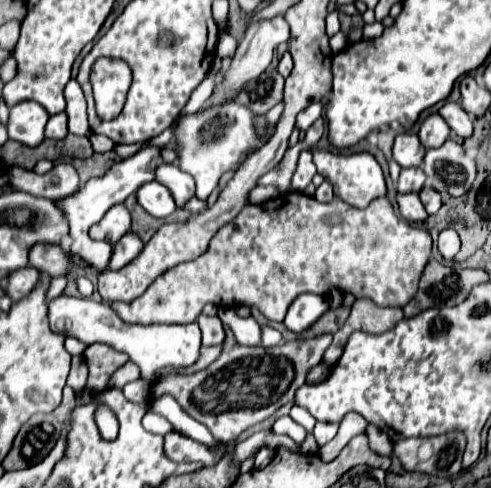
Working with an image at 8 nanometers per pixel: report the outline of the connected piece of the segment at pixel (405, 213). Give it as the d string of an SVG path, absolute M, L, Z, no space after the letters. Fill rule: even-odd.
M396 193L400 215L412 223L428 219L428 213L424 211L424 205L418 197L418 193Z

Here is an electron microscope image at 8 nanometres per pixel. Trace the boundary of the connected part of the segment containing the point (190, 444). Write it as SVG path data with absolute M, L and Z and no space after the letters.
M170 431L168 435L164 435L164 451L168 455L168 459L172 459L174 463L190 463L190 461L198 461L204 467L214 467L224 451L224 445L218 445L216 449L210 449L204 443L198 443L178 431Z

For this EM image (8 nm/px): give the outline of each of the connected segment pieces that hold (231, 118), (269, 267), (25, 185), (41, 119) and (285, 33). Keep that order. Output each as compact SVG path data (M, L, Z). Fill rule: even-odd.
M236 101L222 103L222 107L210 107L200 109L192 115L182 115L172 125L174 131L174 151L178 153L178 167L186 173L190 173L196 181L196 197L200 201L206 201L210 193L218 187L218 181L228 171L238 171L242 163L262 147L270 135L274 133L276 125L266 127L266 135L258 135L254 125L256 113L252 113L248 107L238 105ZM214 119L220 119L218 129L212 127Z
M282 193L262 205L246 205L238 219L222 227L204 255L178 263L160 275L144 295L136 301L114 301L110 307L126 321L138 325L154 323L192 323L206 303L238 307L240 303L256 305L266 319L284 321L288 305L304 291L330 295L332 287L352 291L356 297L372 299L378 307L404 307L418 291L420 275L430 259L432 237L428 231L400 219L386 197L374 199L366 209L350 207L334 197L330 203L318 203L306 193L298 193L298 201L290 193Z
M66 161L56 163L46 175L38 175L34 171L12 167L8 171L8 177L10 177L10 183L14 183L20 191L46 197L50 201L68 197L80 189L78 171L74 169L72 163L66 163Z
M24 101L10 109L8 137L28 147L36 147L44 139L44 127L48 123L47 111L35 101Z
M276 15L274 19L264 19L264 21L258 21L258 23L252 23L246 31L246 37L240 41L238 45L238 51L230 63L230 67L226 69L226 75L224 75L224 83L218 85L212 93L212 97L206 101L204 107L210 107L210 105L218 105L222 101L228 101L228 99L236 99L236 93L244 87L244 83L248 83L250 79L258 77L268 65L270 65L270 59L272 59L272 51L282 43L282 41L288 41L290 39L290 27L288 23L284 21L282 15Z

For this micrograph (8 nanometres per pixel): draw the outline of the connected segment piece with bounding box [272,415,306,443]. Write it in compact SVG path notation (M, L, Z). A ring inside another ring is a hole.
M284 415L284 417L278 417L276 423L272 425L274 433L282 433L282 435L288 435L292 437L296 443L302 443L304 437L306 437L306 431L290 417L290 415Z

